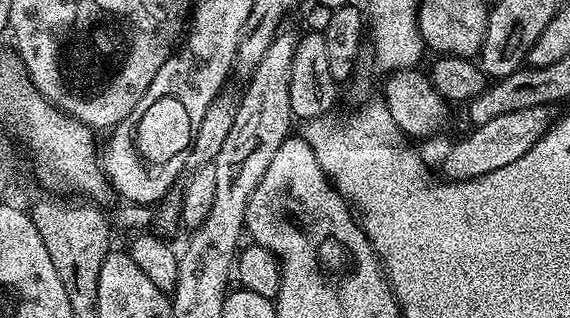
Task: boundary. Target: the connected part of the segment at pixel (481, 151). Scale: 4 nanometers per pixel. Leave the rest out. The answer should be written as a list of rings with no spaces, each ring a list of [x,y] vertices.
[[[534,105],[531,109],[517,109],[514,113],[506,113],[502,117],[494,117],[494,121],[473,126],[468,139],[460,139],[448,151],[444,159],[444,171],[449,180],[476,179],[480,175],[494,173],[494,169],[502,169],[510,165],[510,161],[518,161],[522,153],[530,153],[540,138],[548,132],[554,122],[553,108]]]

